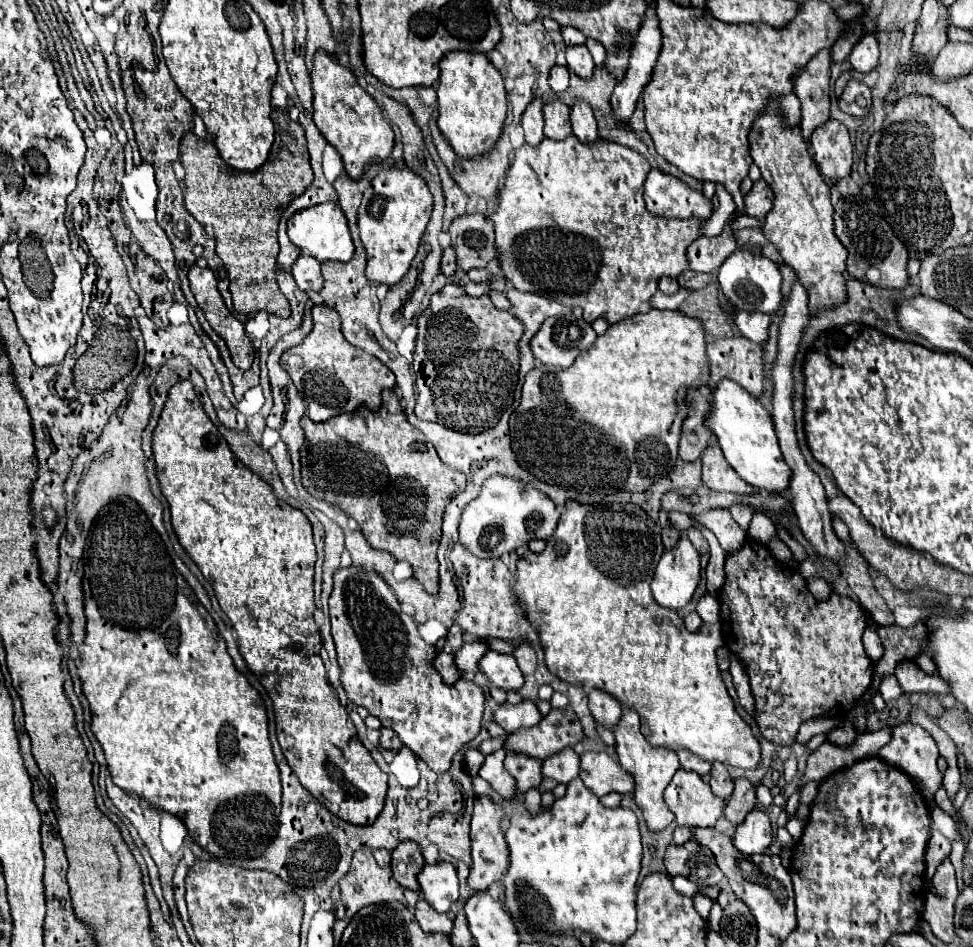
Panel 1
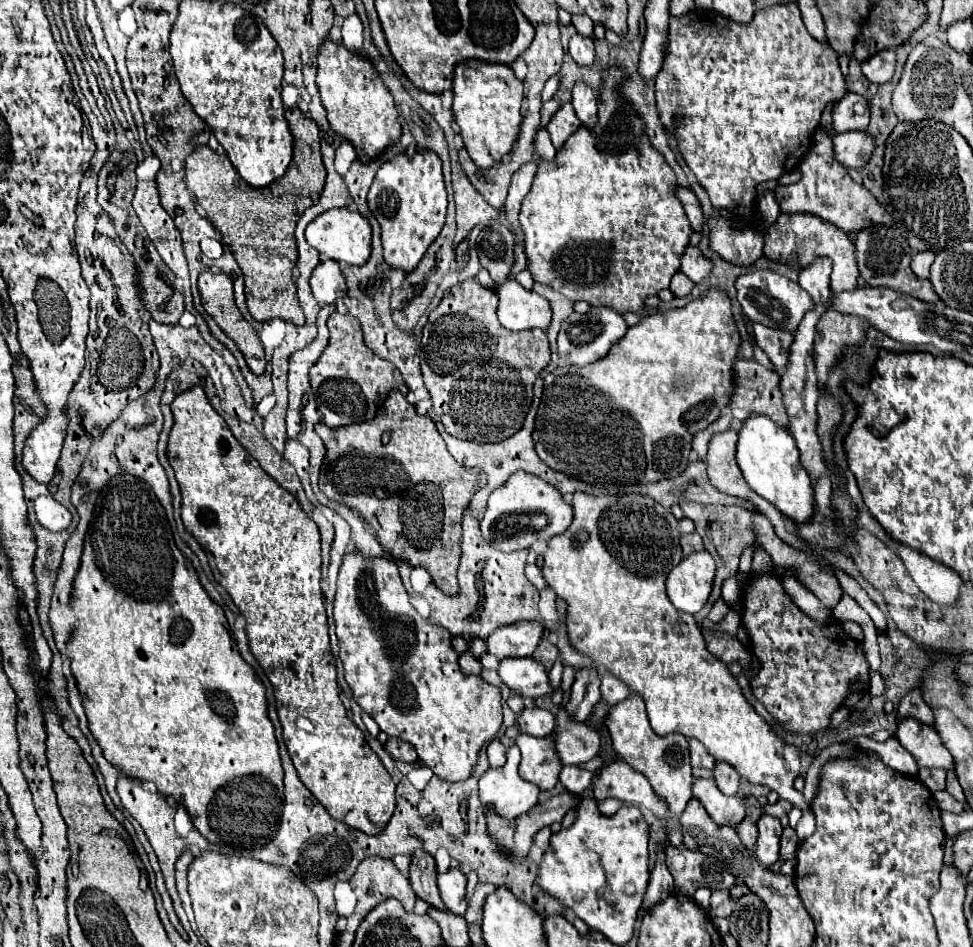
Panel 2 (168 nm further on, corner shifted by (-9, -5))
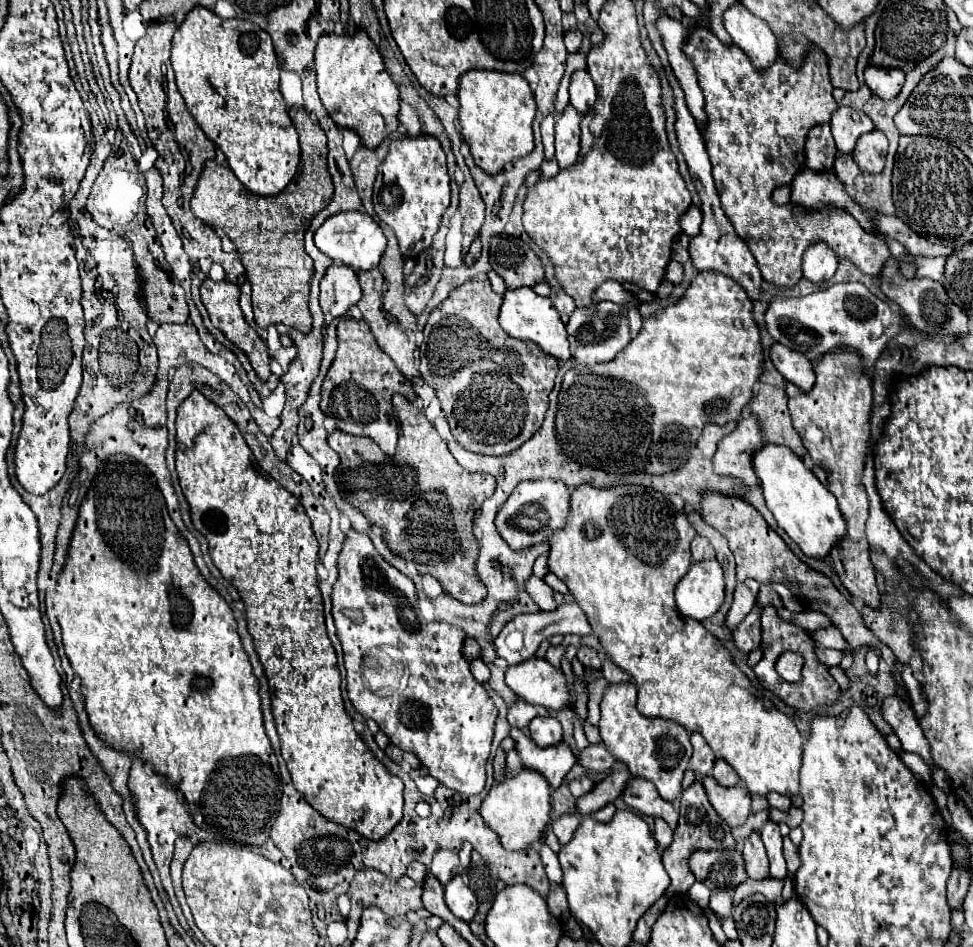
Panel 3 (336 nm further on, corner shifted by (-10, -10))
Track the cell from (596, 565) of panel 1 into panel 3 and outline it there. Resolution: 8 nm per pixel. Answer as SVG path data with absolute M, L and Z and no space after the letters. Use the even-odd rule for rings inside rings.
M581 484L579 488L573 490L571 500L569 500L569 516L567 516L567 524L561 530L555 530L555 534L551 536L551 552L549 552L549 568L553 570L553 574L557 578L561 578L569 590L571 596L575 598L575 602L579 602L579 606L583 606L593 632L599 634L601 646L607 652L607 656L619 666L623 668L635 682L637 686L637 710L643 716L649 718L667 718L667 720L675 720L681 726L687 728L687 732L701 732L703 738L707 740L707 744L713 748L715 754L719 754L721 758L725 758L733 770L739 774L739 778L747 784L751 794L759 794L759 796L767 796L769 792L779 792L785 794L789 798L799 796L799 762L801 762L801 752L803 752L803 742L801 742L801 734L795 728L793 720L789 716L785 716L781 710L773 710L773 706L769 706L763 698L761 692L751 684L751 680L737 668L737 664L731 660L729 650L719 644L719 640L705 630L705 626L697 620L689 620L683 614L679 614L677 606L675 606L675 586L677 582L687 574L689 566L691 566L691 552L689 552L689 544L695 536L695 528L691 526L691 522L687 520L687 516L683 512L679 512L661 492L657 490L649 490L643 486L607 486L607 488L597 488L591 484Z

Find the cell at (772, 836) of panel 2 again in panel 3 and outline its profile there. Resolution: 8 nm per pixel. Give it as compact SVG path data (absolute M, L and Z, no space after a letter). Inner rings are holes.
M765 822L763 830L761 830L761 840L765 844L767 856L769 856L769 864L771 864L771 876L773 878L785 878L787 876L787 866L785 866L785 858L783 858L783 848L781 848L781 834L779 834L779 826L775 822Z

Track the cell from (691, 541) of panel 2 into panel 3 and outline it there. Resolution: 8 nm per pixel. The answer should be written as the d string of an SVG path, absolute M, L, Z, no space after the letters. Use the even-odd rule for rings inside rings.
M695 536L691 542L691 552L693 552L693 562L701 562L701 560L709 560L715 558L715 550L711 548L711 544L707 542L707 538L703 536Z

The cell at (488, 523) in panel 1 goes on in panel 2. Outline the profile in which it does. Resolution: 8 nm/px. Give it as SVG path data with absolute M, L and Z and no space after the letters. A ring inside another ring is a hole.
M516 471L504 485L492 491L488 507L480 521L482 537L498 551L512 553L532 547L538 539L552 539L560 535L572 523L572 507L564 497L540 477L534 477L526 471Z

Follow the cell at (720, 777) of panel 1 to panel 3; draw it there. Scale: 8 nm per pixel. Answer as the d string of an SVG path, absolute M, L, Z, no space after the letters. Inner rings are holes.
M723 758L715 760L715 766L713 766L711 774L721 786L735 786L739 782L739 776L735 774L735 770Z

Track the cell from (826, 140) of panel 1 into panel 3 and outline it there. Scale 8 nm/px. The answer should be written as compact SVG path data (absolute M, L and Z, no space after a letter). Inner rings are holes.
M879 130L863 134L853 152L853 160L857 162L857 166L869 174L881 172L885 168L885 156L887 156L887 136Z

